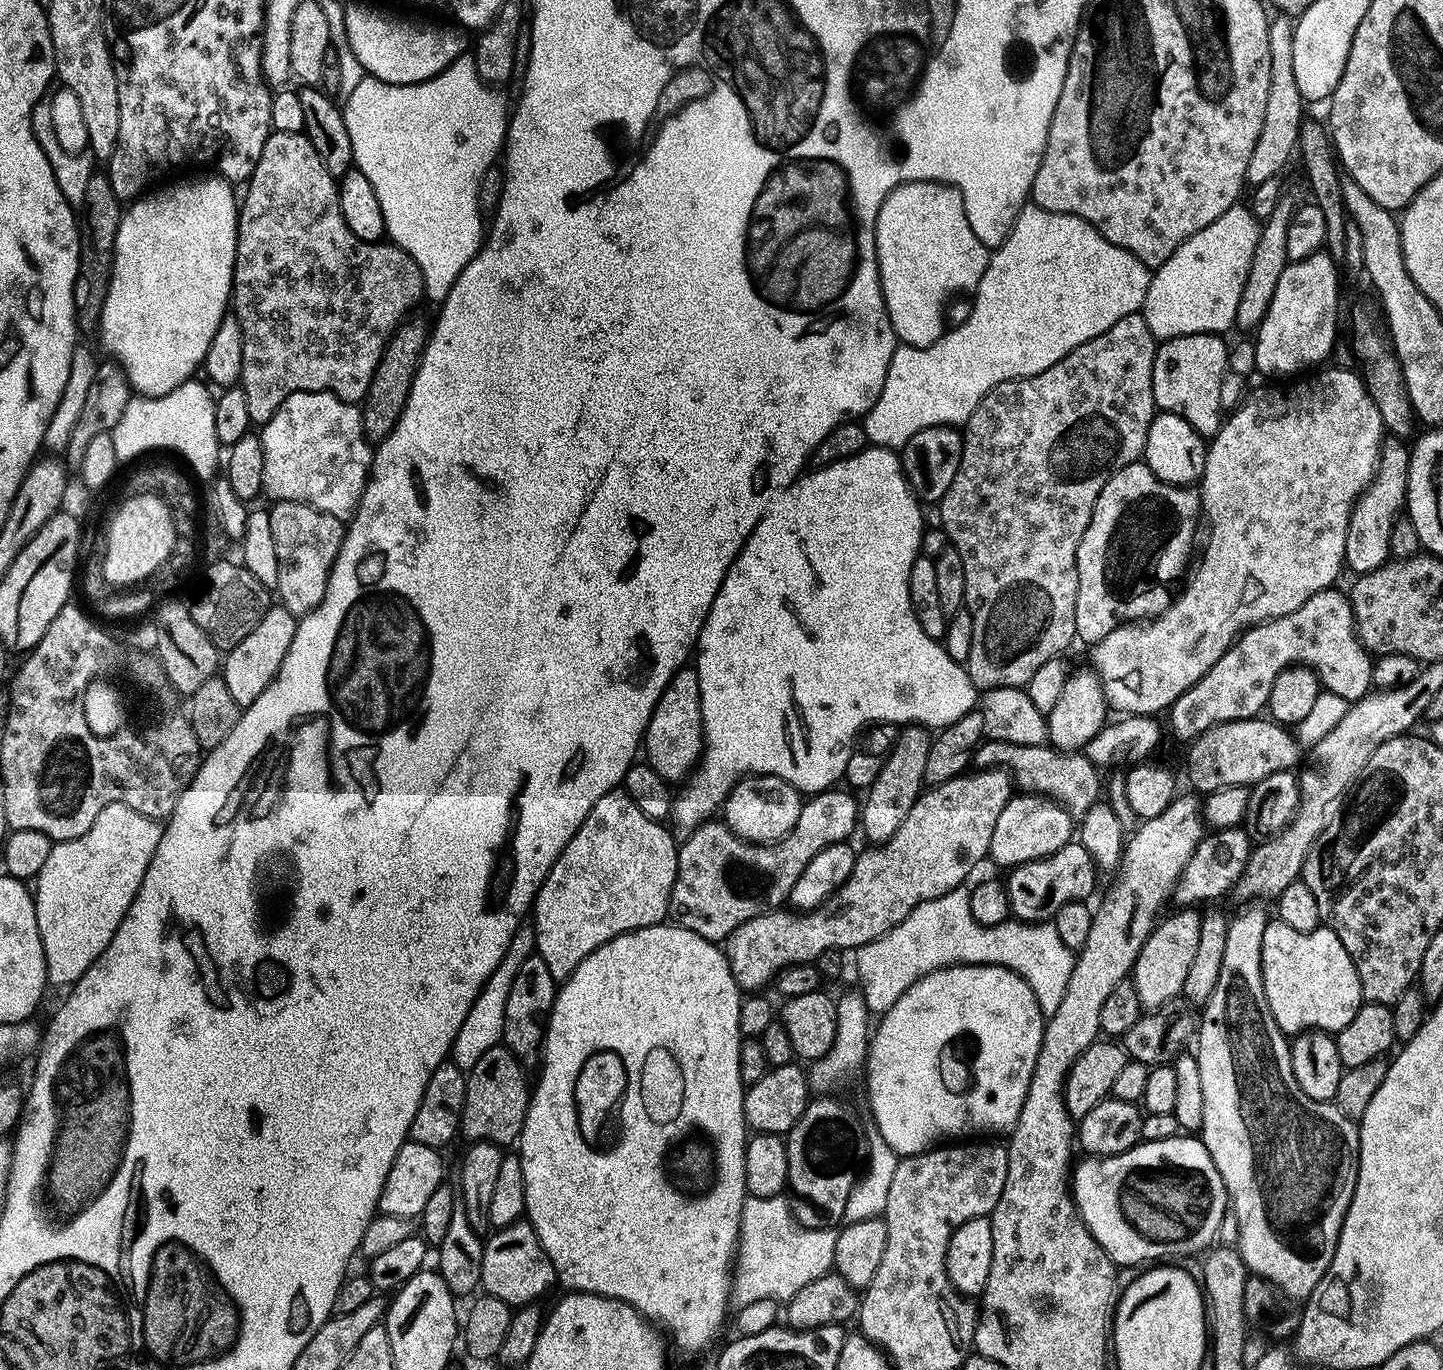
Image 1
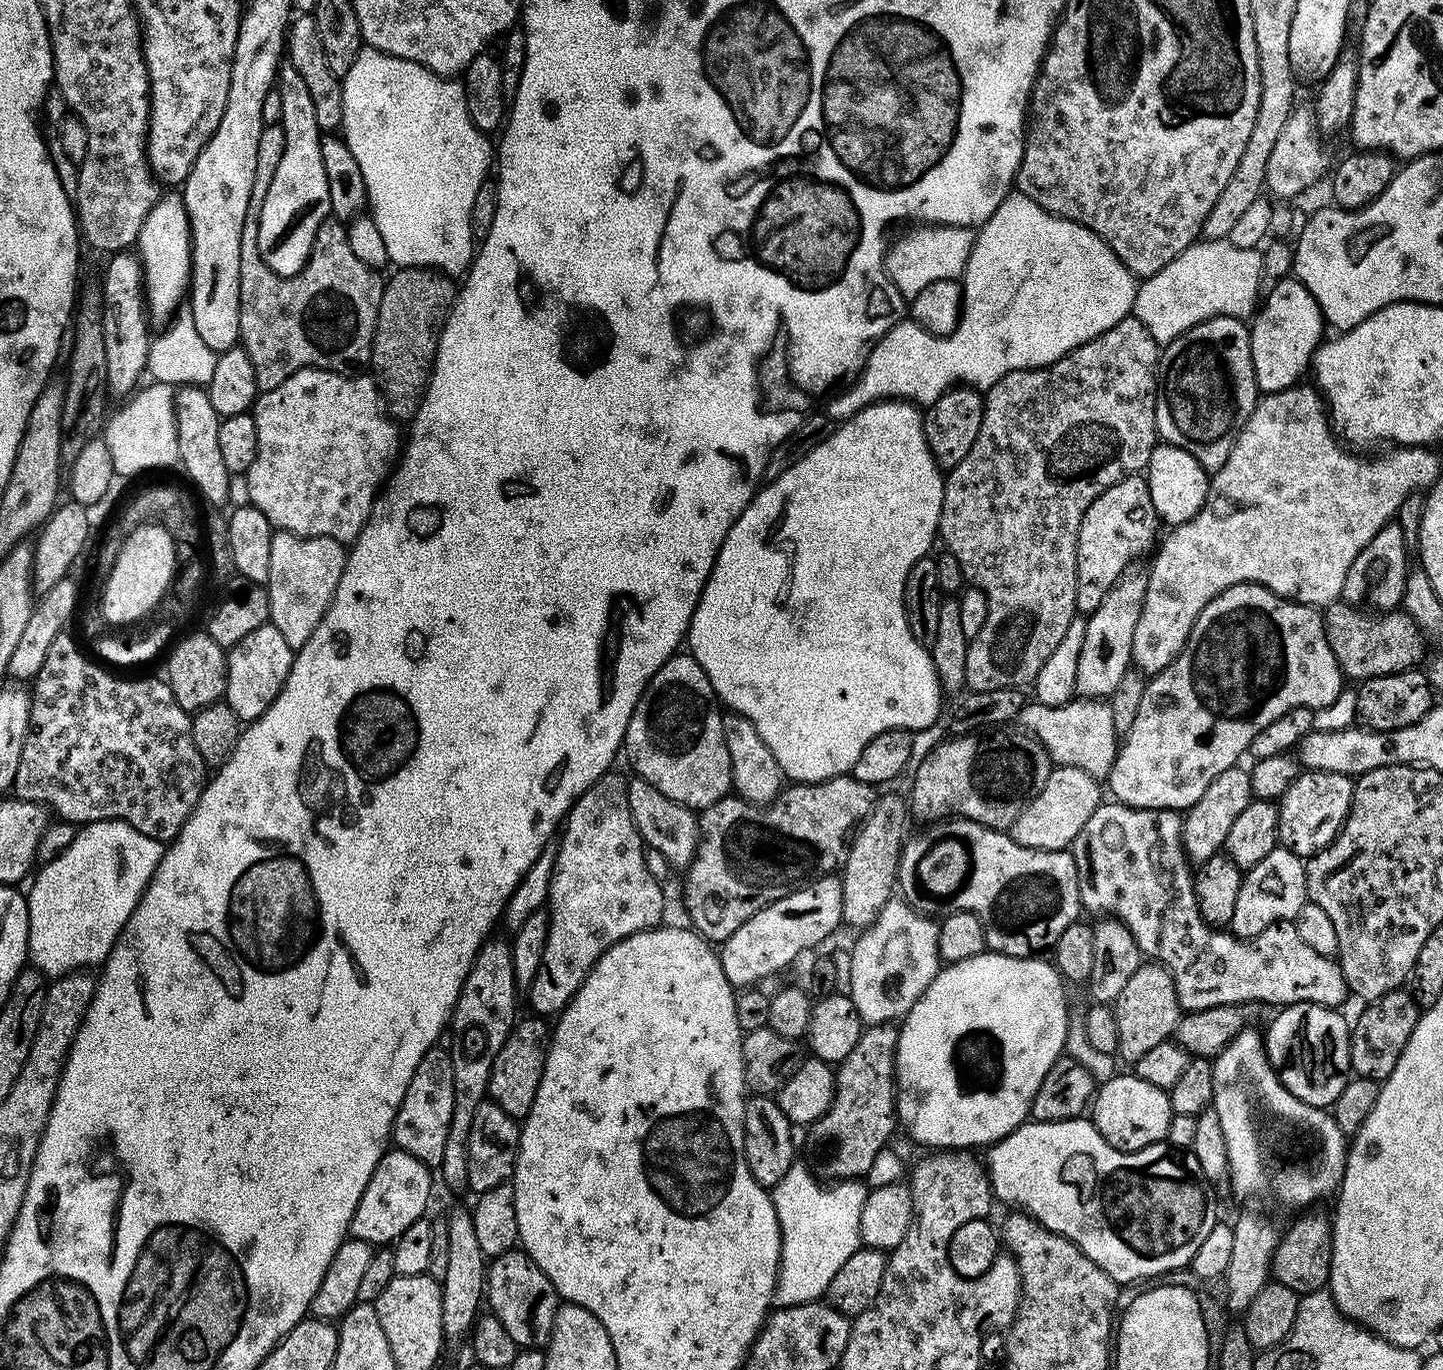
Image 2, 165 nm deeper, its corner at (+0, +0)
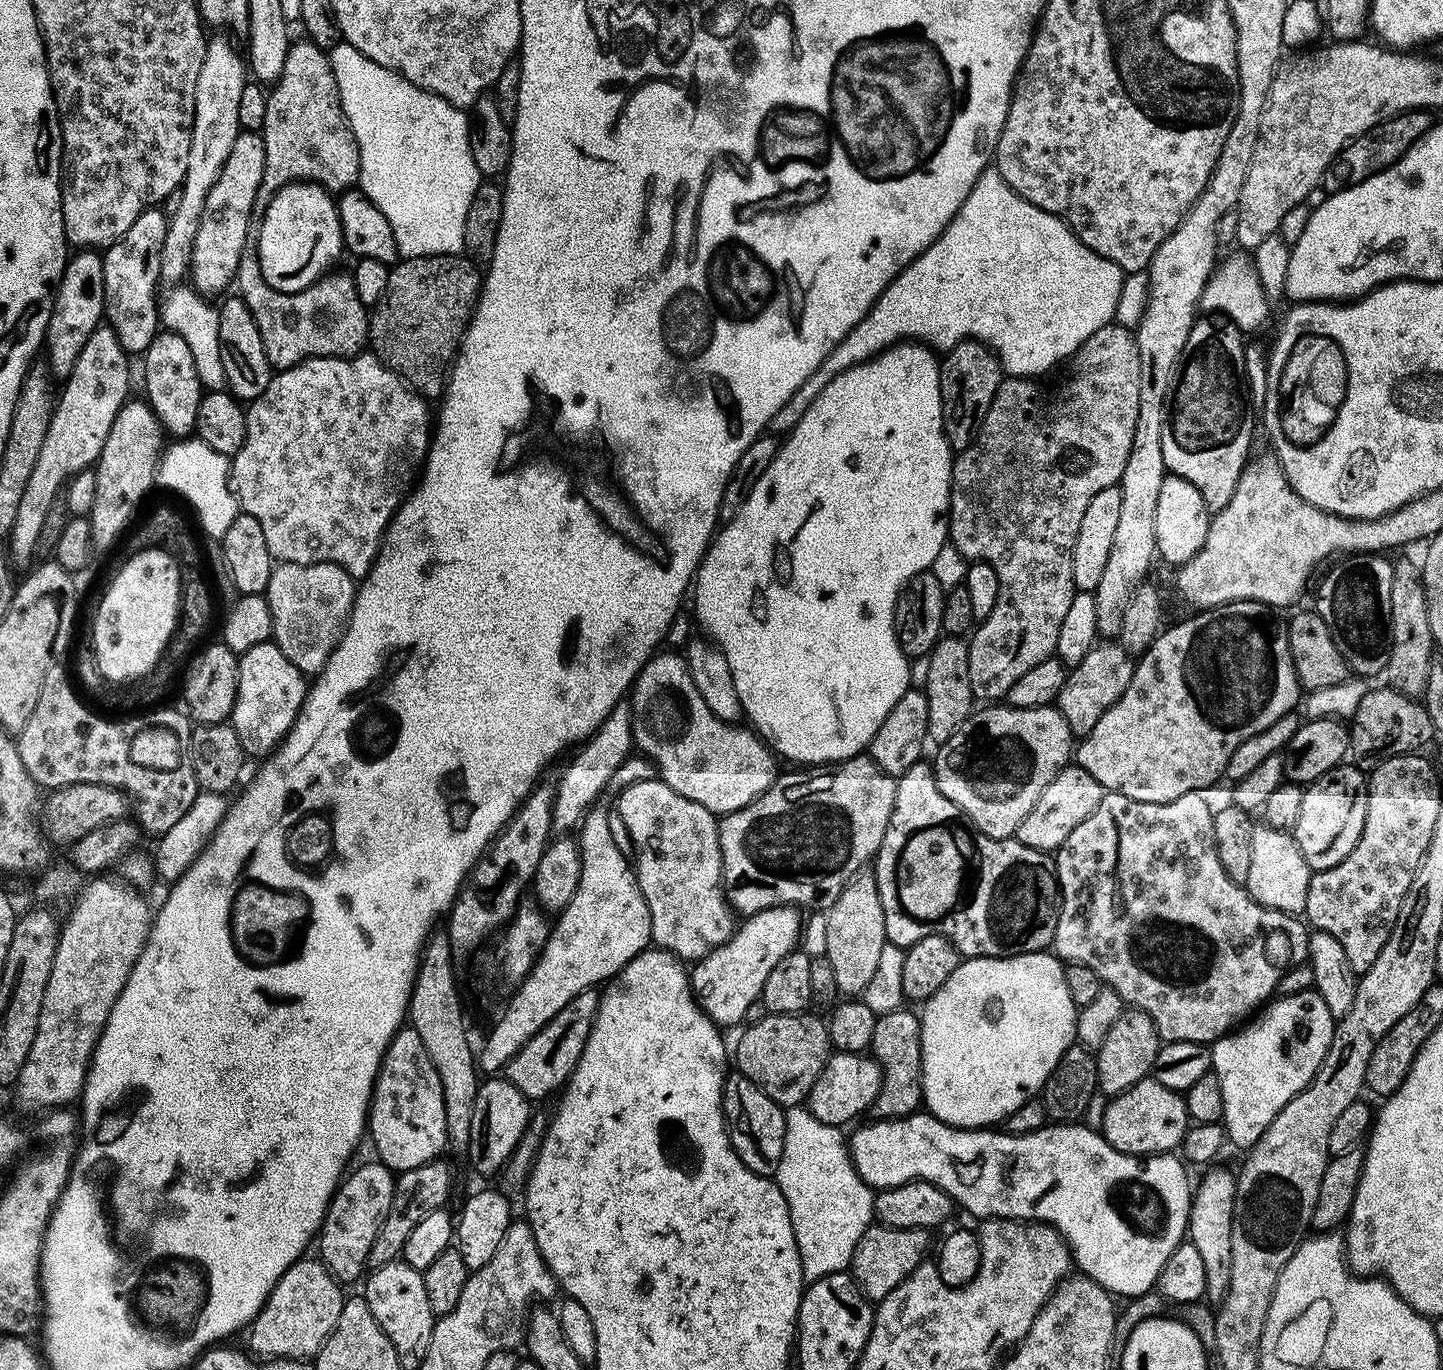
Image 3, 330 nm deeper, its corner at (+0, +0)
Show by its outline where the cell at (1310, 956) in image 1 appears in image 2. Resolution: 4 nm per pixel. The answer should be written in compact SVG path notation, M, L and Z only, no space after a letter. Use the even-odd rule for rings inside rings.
M1119 802L1111 803L1101 803L1100 807L1094 810L1094 814L1090 814L1090 822L1086 822L1086 826L1082 826L1078 838L1074 838L1074 842L1070 845L1070 855L1074 858L1074 874L1078 878L1080 903L1087 911L1089 908L1092 912L1100 912L1096 914L1111 914L1128 927L1134 942L1140 947L1141 953L1149 961L1163 964L1168 969L1168 973L1174 978L1176 998L1185 1013L1210 1010L1211 1007L1222 1006L1223 1004L1242 1004L1248 1001L1256 1001L1263 1006L1270 1006L1270 1004L1276 1004L1275 1006L1320 1004L1323 1008L1339 1009L1341 1007L1340 1003L1346 998L1349 999L1350 993L1339 963L1333 957L1323 956L1315 951L1313 947L1308 946L1302 940L1301 935L1298 934L1295 923L1277 922L1271 924L1266 930L1262 930L1262 934L1243 941L1233 936L1231 931L1217 930L1204 921L1198 910L1196 891L1192 885L1194 872L1190 867L1188 857L1184 854L1184 822L1179 811L1165 810L1163 808L1131 808Z

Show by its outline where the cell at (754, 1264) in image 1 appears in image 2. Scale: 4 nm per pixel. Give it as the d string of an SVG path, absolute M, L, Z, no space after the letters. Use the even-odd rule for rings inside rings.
M792 1163L790 1170L786 1170L780 1181L770 1188L772 1205L780 1227L780 1273L776 1276L774 1300L781 1308L819 1301L827 1293L830 1282L834 1282L834 1274L838 1274L838 1270L846 1266L846 1258L850 1258L850 1254L862 1247L860 1219L869 1189L859 1179L825 1182L818 1178L807 1163L804 1164Z

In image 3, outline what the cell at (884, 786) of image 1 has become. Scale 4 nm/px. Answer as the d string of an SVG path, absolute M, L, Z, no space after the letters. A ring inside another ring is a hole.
M864 870L853 876L831 908L827 909L826 916L828 921L824 924L822 952L834 968L837 990L848 998L859 997L866 986L870 986L874 970L878 970L878 958L882 958L882 950L888 938L875 875Z

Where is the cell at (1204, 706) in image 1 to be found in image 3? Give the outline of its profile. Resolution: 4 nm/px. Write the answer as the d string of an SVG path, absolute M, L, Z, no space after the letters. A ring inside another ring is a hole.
M1231 600L1228 604L1219 604L1217 608L1197 611L1192 614L1196 616L1174 625L1173 628L1165 627L1133 667L1132 681L1130 686L1126 686L1126 694L1122 694L1122 698L1118 698L1118 702L1114 702L1114 706L1110 706L1110 710L1106 710L1106 714L1098 718L1098 724L1094 726L1094 730L1090 730L1087 736L1075 745L1074 760L1078 767L1086 770L1086 774L1094 777L1105 790L1126 794L1126 798L1134 798L1138 802L1147 804L1174 802L1174 798L1182 798L1182 794L1200 792L1210 787L1216 779L1221 779L1224 776L1226 762L1230 762L1230 754L1234 754L1234 750L1238 750L1238 746L1242 746L1246 738L1254 738L1254 734L1278 722L1278 718L1293 711L1302 700L1300 676L1294 670L1294 662L1288 645L1288 625L1272 612L1275 611L1269 605L1260 603L1259 600Z

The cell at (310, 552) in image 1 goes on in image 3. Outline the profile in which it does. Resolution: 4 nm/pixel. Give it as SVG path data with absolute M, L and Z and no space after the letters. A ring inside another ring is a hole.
M330 562L277 563L273 567L266 593L272 615L272 640L300 672L319 674L326 666L348 626L357 587L350 573Z

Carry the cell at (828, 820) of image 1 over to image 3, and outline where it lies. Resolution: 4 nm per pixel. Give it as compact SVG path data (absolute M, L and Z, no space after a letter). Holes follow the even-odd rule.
M861 754L827 766L808 766L796 771L800 772L777 775L776 781L758 799L742 810L727 813L719 821L724 898L733 913L741 917L785 906L831 908L848 881L882 846L894 810L896 780L887 776L871 756Z

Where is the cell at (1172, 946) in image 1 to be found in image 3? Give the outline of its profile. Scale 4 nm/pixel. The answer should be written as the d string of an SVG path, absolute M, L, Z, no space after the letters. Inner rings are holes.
M1125 1010L1105 1041L1095 1049L1096 1057L1096 1084L1105 1092L1105 1097L1111 1098L1130 1090L1139 1080L1145 1079L1155 1069L1158 1050L1162 1041L1154 1022L1150 1017L1139 1010Z

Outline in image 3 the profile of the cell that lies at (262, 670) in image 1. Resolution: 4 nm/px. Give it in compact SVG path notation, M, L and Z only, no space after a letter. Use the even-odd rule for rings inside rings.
M274 642L250 646L250 650L239 653L238 659L238 690L230 723L238 734L238 742L242 742L245 754L249 757L267 758L276 751L276 747L284 741L286 733L294 726L310 684L305 673L300 672L298 666L294 666L294 662L290 662L290 658L286 658L286 654L282 654L282 650Z

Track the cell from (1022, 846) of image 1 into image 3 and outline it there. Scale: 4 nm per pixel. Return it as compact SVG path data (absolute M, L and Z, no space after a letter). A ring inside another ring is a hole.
M1078 766L1063 768L1054 778L1054 782L1050 782L1050 786L1042 790L1042 798L1034 802L1034 810L1030 810L1026 818L1022 818L1022 826L1018 826L1015 839L1039 852L1055 853L1062 846L1062 842L1070 838L1070 833L1085 818L1090 818L1090 814L1094 814L1094 806L1102 802L1105 791L1094 777L1086 774L1086 770Z

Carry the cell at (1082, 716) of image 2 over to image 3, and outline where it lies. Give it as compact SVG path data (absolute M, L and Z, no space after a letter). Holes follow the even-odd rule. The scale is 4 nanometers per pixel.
M1098 642L1069 671L1063 690L1060 691L1058 707L1060 713L1066 718L1073 737L1083 738L1090 730L1098 724L1098 718L1126 694L1126 686L1132 681L1132 669L1134 667L1133 657L1129 656L1127 650L1119 642Z

